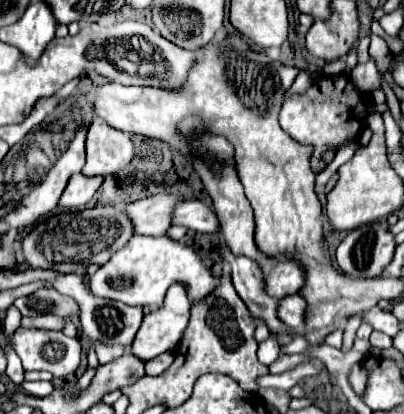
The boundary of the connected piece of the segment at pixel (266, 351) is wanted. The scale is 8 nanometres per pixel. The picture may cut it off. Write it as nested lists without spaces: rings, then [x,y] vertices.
[[[264,340],[260,346],[258,346],[258,360],[262,362],[262,364],[266,364],[266,366],[270,366],[276,358],[278,358],[278,354],[280,354],[280,348],[278,348],[278,344],[274,344],[274,340]]]

